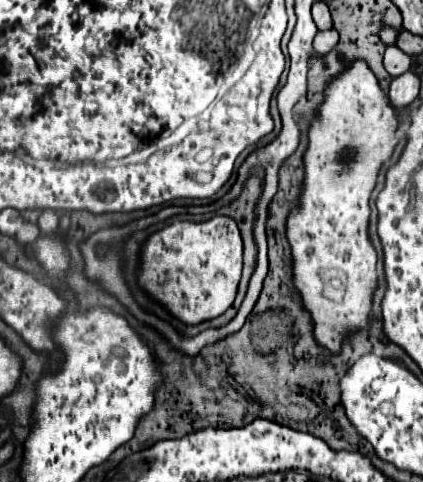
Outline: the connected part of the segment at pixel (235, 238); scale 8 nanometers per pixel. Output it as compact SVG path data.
M215 216L207 222L175 220L145 240L137 284L153 300L167 306L171 316L195 326L221 316L233 304L243 266L241 254L243 242L233 218Z

